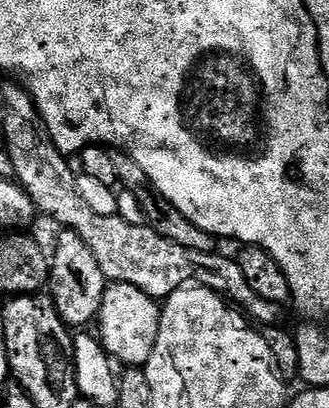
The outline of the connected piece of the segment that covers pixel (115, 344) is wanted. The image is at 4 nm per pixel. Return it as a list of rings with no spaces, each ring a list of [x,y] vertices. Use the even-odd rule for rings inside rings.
[[[109,283],[100,304],[97,326],[96,337],[115,363],[123,362],[121,365],[126,368],[145,367],[148,356],[152,356],[152,348],[156,344],[160,328],[159,303],[138,288],[132,288],[130,284]]]

